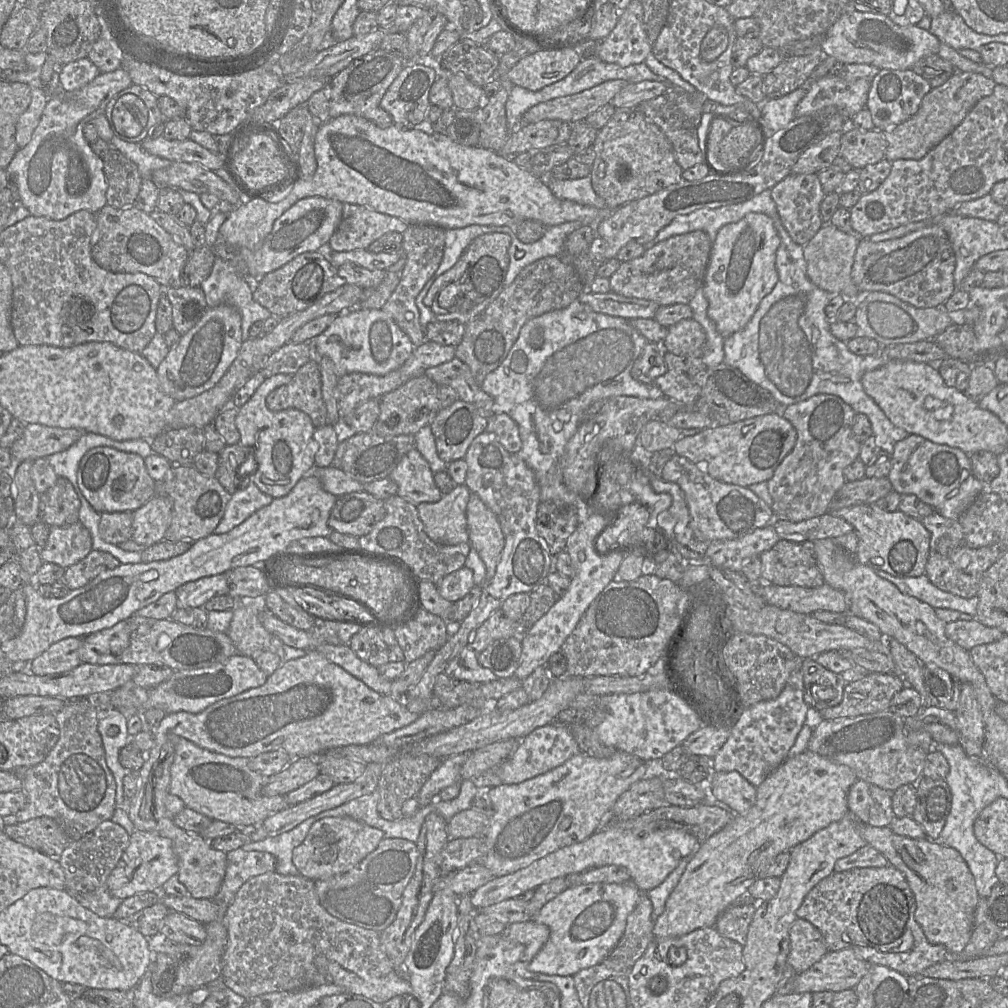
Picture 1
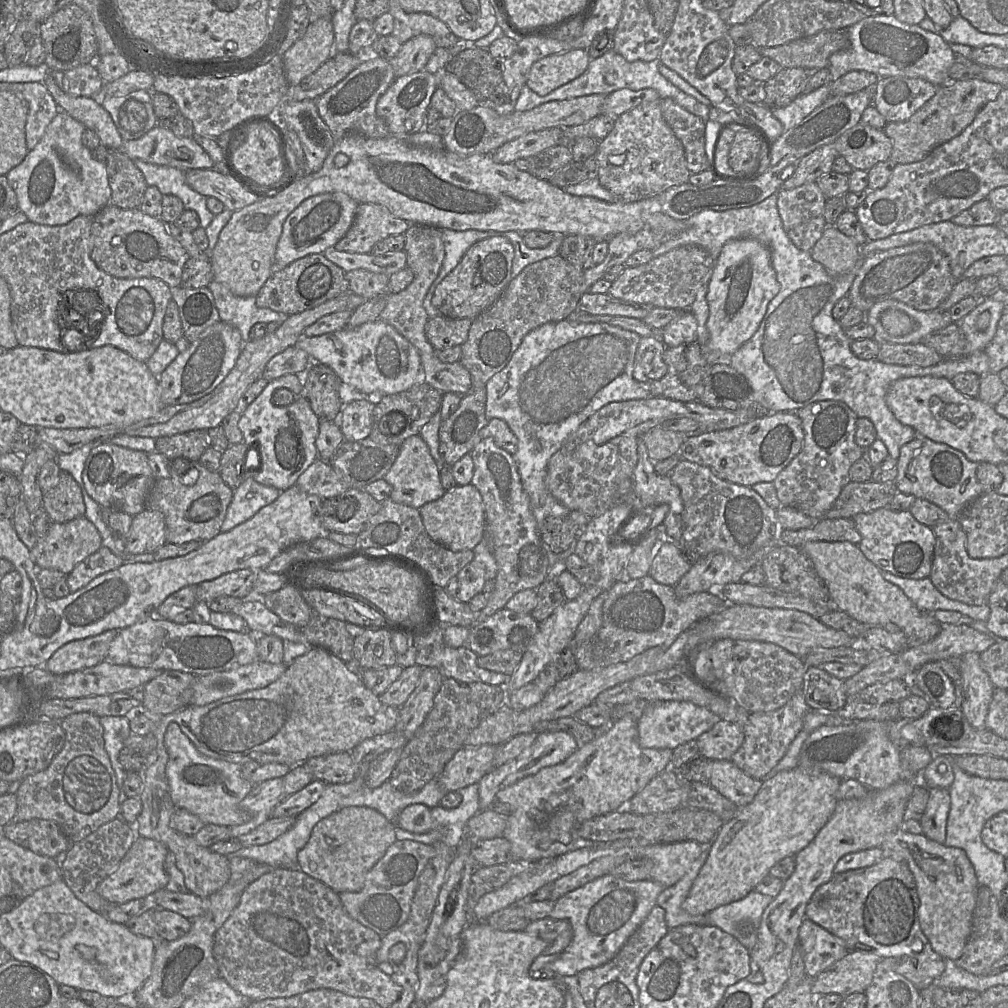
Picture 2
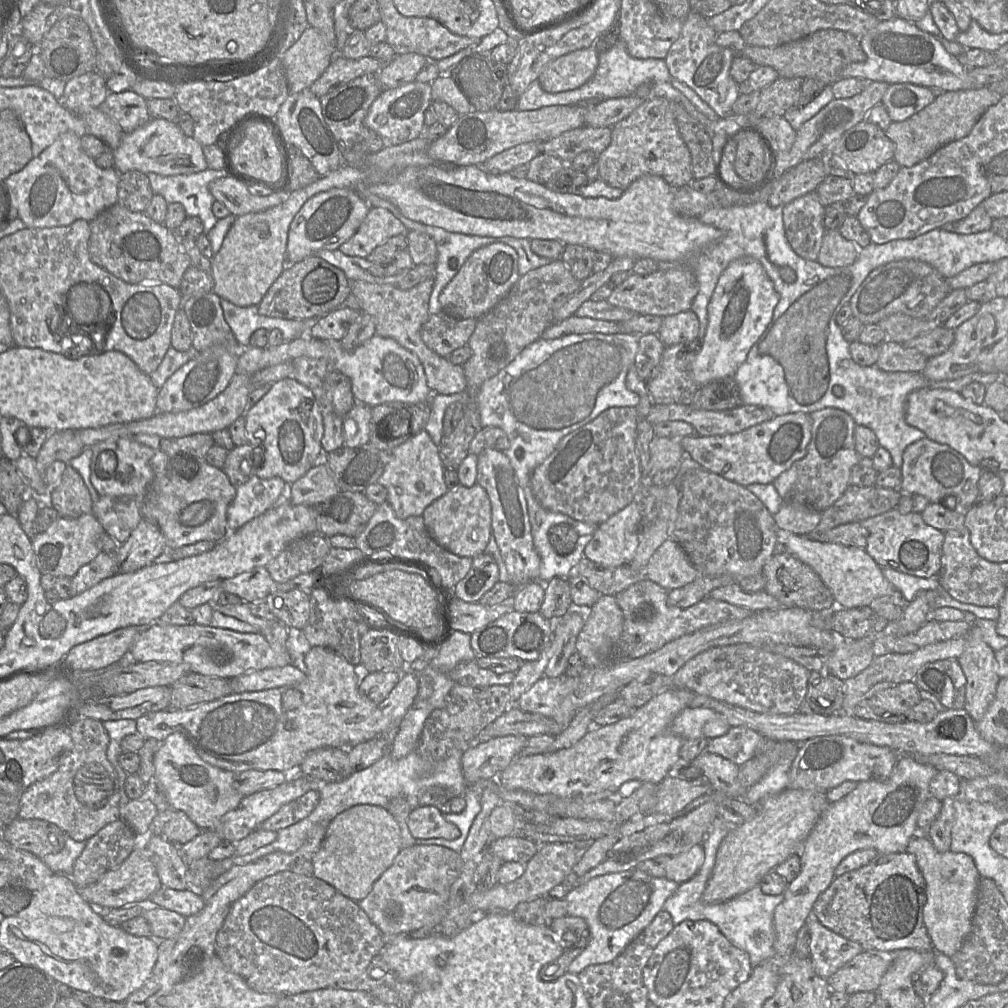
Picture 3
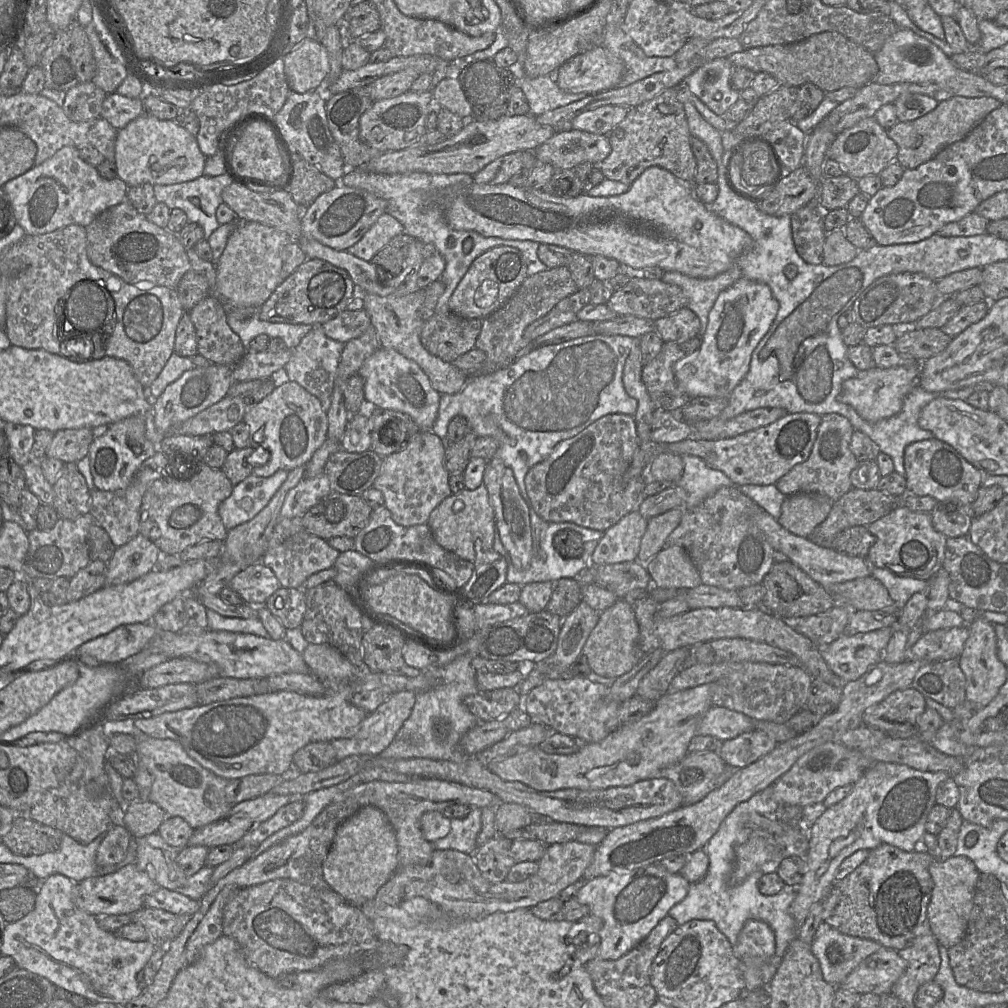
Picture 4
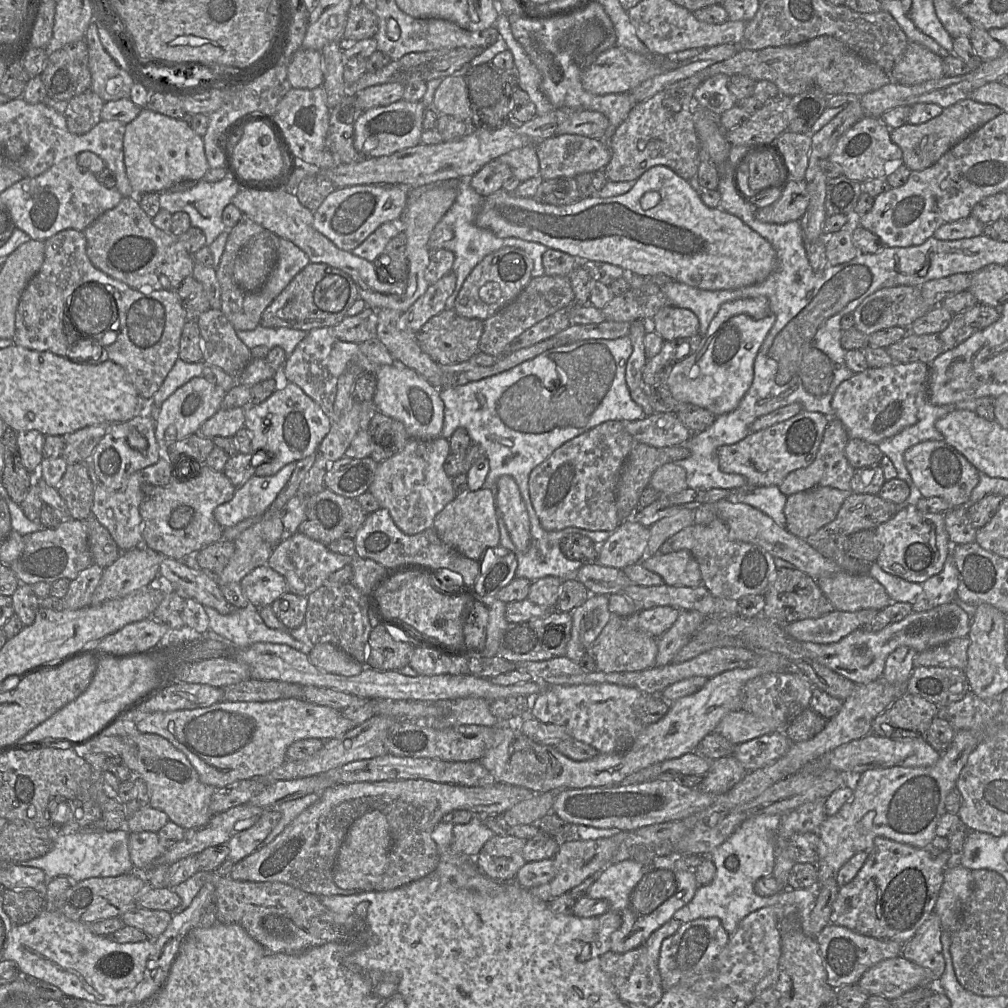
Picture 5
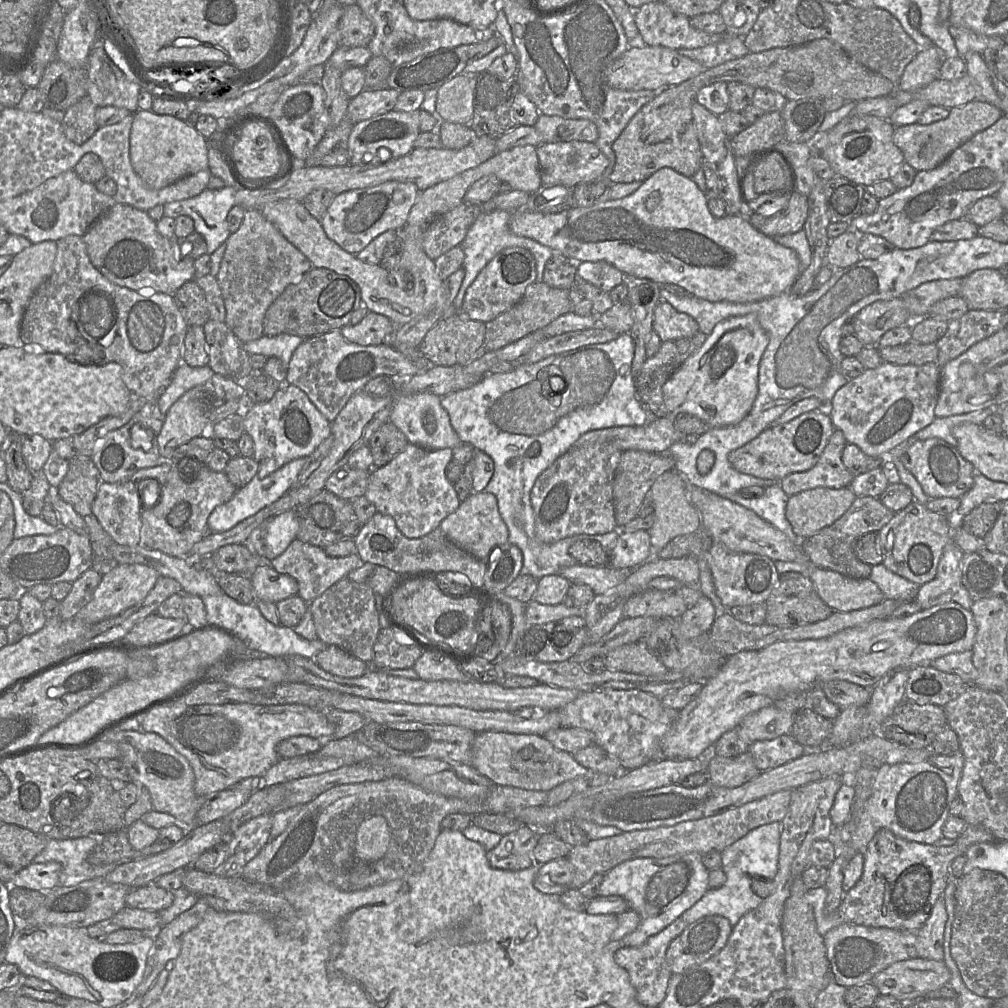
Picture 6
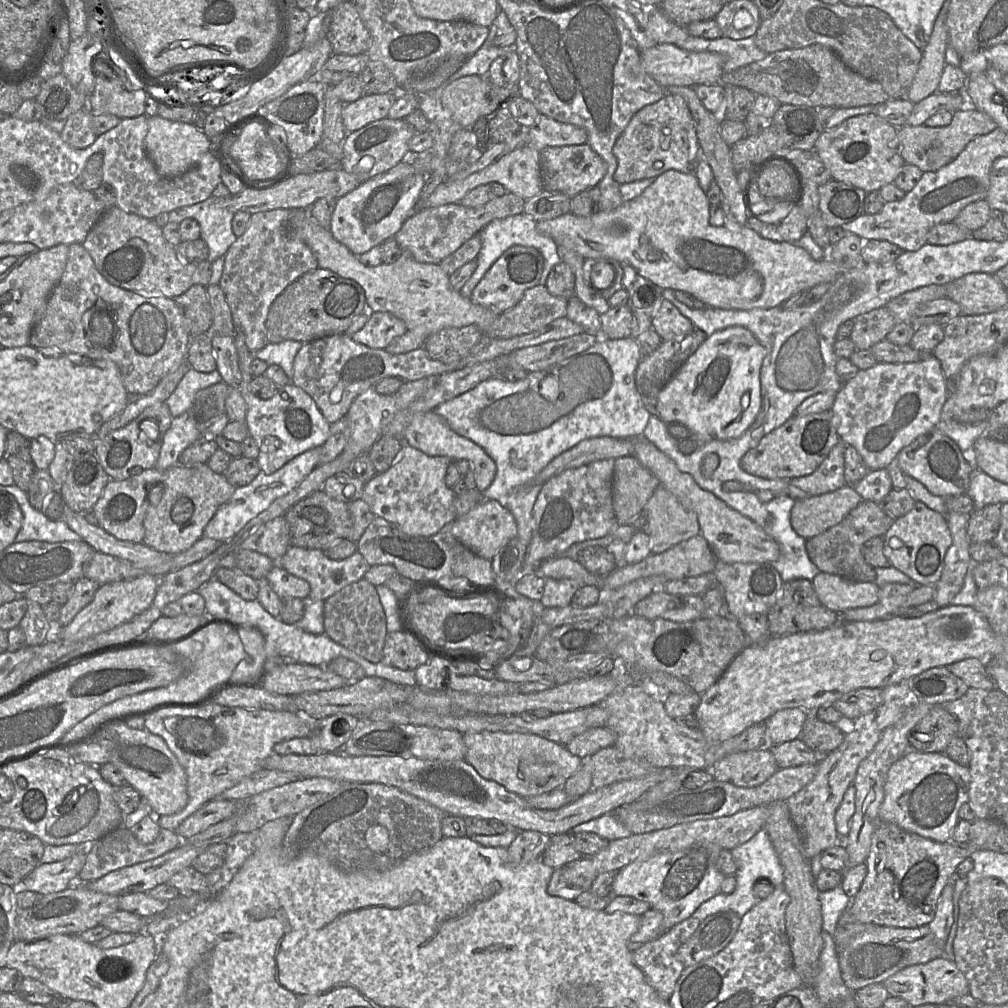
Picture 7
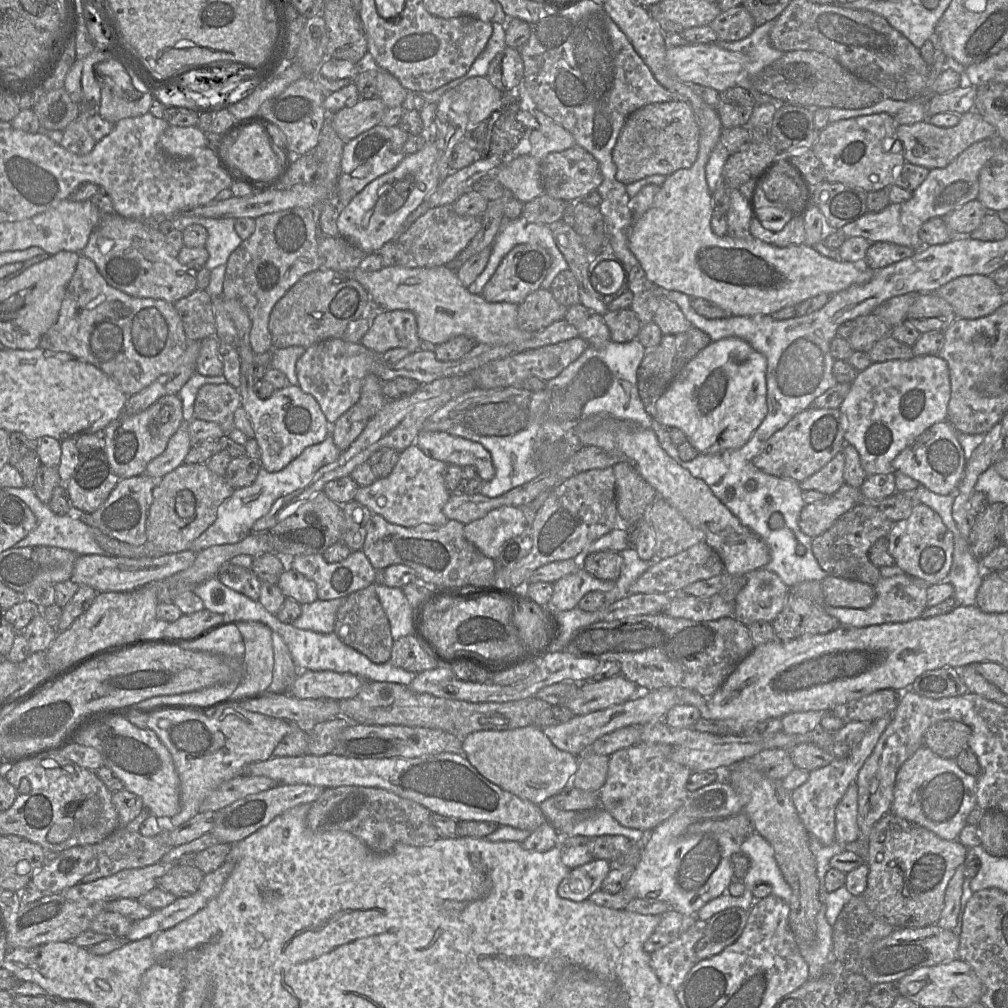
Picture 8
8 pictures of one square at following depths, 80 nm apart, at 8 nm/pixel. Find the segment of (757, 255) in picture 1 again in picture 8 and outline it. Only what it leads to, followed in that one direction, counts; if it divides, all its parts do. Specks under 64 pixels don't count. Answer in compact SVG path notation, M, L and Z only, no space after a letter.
M737 337L712 341L684 366L661 395L656 402L656 417L653 419L666 428L681 429L687 441L700 454L739 449L748 442L767 415L766 371L766 357L746 341Z

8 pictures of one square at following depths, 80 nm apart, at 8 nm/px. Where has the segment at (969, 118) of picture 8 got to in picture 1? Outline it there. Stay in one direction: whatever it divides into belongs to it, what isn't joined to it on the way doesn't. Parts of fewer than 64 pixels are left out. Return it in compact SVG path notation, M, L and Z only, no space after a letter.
M954 72L943 85L933 88L924 96L916 114L895 128L882 132L887 141L885 159L893 162L923 158L963 121L980 99L991 95L995 86L992 77L974 72Z

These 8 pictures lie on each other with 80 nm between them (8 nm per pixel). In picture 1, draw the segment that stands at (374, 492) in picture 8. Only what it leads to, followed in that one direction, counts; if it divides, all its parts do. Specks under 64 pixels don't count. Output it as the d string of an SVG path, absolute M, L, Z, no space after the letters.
M415 448L410 450L389 475L398 486L397 495L412 503L416 507L420 503L436 503L441 500L443 494L434 481L434 473L429 463Z

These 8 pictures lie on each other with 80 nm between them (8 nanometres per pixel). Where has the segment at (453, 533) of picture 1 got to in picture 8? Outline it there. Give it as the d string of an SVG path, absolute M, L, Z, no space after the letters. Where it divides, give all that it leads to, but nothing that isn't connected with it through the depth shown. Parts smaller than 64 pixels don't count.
M501 506L493 509L484 517L465 524L464 533L468 541L485 556L497 559L503 545L508 540L519 535L531 534L531 528L529 528L521 508L515 506Z

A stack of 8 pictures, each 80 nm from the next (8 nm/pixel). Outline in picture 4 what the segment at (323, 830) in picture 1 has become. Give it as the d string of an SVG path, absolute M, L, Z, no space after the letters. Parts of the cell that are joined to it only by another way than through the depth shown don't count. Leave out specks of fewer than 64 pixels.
M372 806L359 809L339 825L322 867L324 880L331 889L358 908L375 897L397 868L395 830L387 816Z

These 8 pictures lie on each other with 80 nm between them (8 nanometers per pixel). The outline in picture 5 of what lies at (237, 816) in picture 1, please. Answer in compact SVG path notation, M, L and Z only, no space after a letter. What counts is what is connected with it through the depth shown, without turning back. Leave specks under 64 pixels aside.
M157 734L127 735L122 740L121 758L134 776L141 777L148 784L151 807L164 811L169 820L186 830L200 827L211 819L209 805L216 789L200 781L196 769L182 751Z

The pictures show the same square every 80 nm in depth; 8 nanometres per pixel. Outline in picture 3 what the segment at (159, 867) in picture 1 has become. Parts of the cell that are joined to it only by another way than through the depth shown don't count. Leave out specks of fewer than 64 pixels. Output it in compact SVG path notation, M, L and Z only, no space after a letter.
M139 839L137 846L119 867L107 872L95 883L79 889L78 893L85 902L105 911L147 901L161 887L151 856Z

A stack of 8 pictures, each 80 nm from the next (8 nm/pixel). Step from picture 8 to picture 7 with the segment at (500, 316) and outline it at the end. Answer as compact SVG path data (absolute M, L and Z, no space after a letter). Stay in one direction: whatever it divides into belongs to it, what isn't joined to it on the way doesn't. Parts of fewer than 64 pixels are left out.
M291 209L289 221L311 249L319 268L356 281L364 290L366 304L371 311L394 315L405 323L408 330L416 334L429 336L444 328L475 325L485 335L498 318L496 313L474 304L470 298L464 298L460 292L454 291L449 276L439 264L417 262L402 251L400 258L392 264L381 263L375 267L367 267L345 245L337 241L329 229L322 227L308 209Z

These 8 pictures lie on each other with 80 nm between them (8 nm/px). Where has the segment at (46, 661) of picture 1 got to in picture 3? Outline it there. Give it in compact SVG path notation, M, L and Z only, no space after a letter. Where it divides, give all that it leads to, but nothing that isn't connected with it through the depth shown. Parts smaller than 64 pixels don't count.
M137 626L116 629L72 647L64 659L71 668L79 672L78 677L83 676L87 671L98 671L119 662L129 652L142 630L143 628Z

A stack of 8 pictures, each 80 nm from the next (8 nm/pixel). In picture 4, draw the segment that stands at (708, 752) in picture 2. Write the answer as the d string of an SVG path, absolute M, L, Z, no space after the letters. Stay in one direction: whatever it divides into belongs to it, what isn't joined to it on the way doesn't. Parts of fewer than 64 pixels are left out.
M752 730L722 741L717 754L731 768L741 769L770 753L778 744L764 732Z

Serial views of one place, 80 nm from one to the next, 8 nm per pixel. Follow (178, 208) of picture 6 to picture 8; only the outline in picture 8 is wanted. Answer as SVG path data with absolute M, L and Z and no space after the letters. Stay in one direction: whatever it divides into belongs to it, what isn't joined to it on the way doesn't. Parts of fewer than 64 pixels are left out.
M173 216L171 223L173 229L180 232L192 224L201 225L207 230L208 239L205 247L209 253L209 258L204 267L212 271L220 265L226 265L231 253L243 241L235 231L235 220L233 218L214 219L196 216Z

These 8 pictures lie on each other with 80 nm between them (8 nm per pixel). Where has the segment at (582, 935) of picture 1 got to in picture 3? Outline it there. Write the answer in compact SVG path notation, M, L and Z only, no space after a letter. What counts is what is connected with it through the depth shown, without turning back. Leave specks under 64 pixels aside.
M632 869L604 874L573 888L566 896L569 916L583 918L589 927L589 941L582 953L568 966L567 972L578 974L589 965L614 960L663 909L665 901L678 889L679 884L666 877L653 877Z

